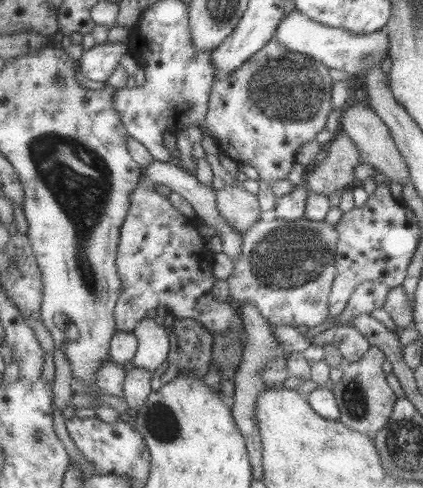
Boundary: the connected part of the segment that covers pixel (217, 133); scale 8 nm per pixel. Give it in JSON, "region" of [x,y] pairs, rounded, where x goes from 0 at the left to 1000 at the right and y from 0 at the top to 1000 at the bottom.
{"region":[[[652,76],[548,154],[508,166],[475,262],[501,270],[525,316],[610,348],[619,449],[655,451],[660,408],[643,393],[643,375],[681,365],[702,332],[702,309],[771,264],[787,227],[787,172],[775,135],[726,111],[681,102]]]}

